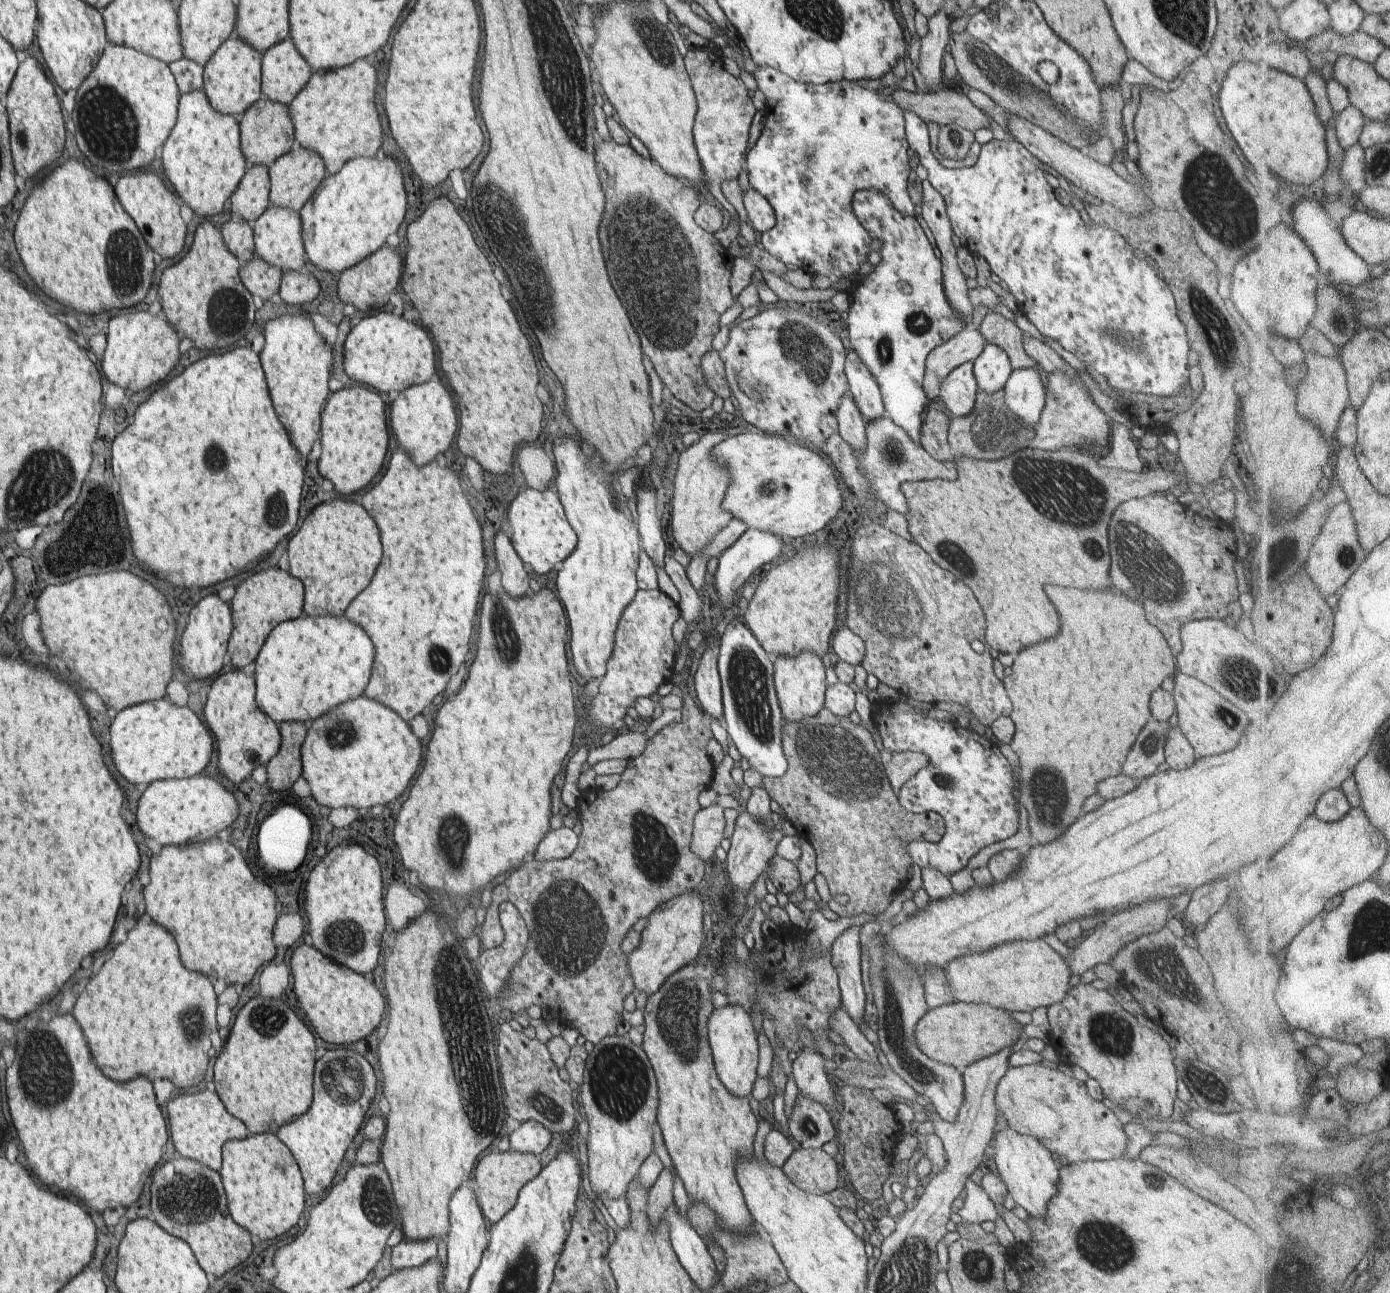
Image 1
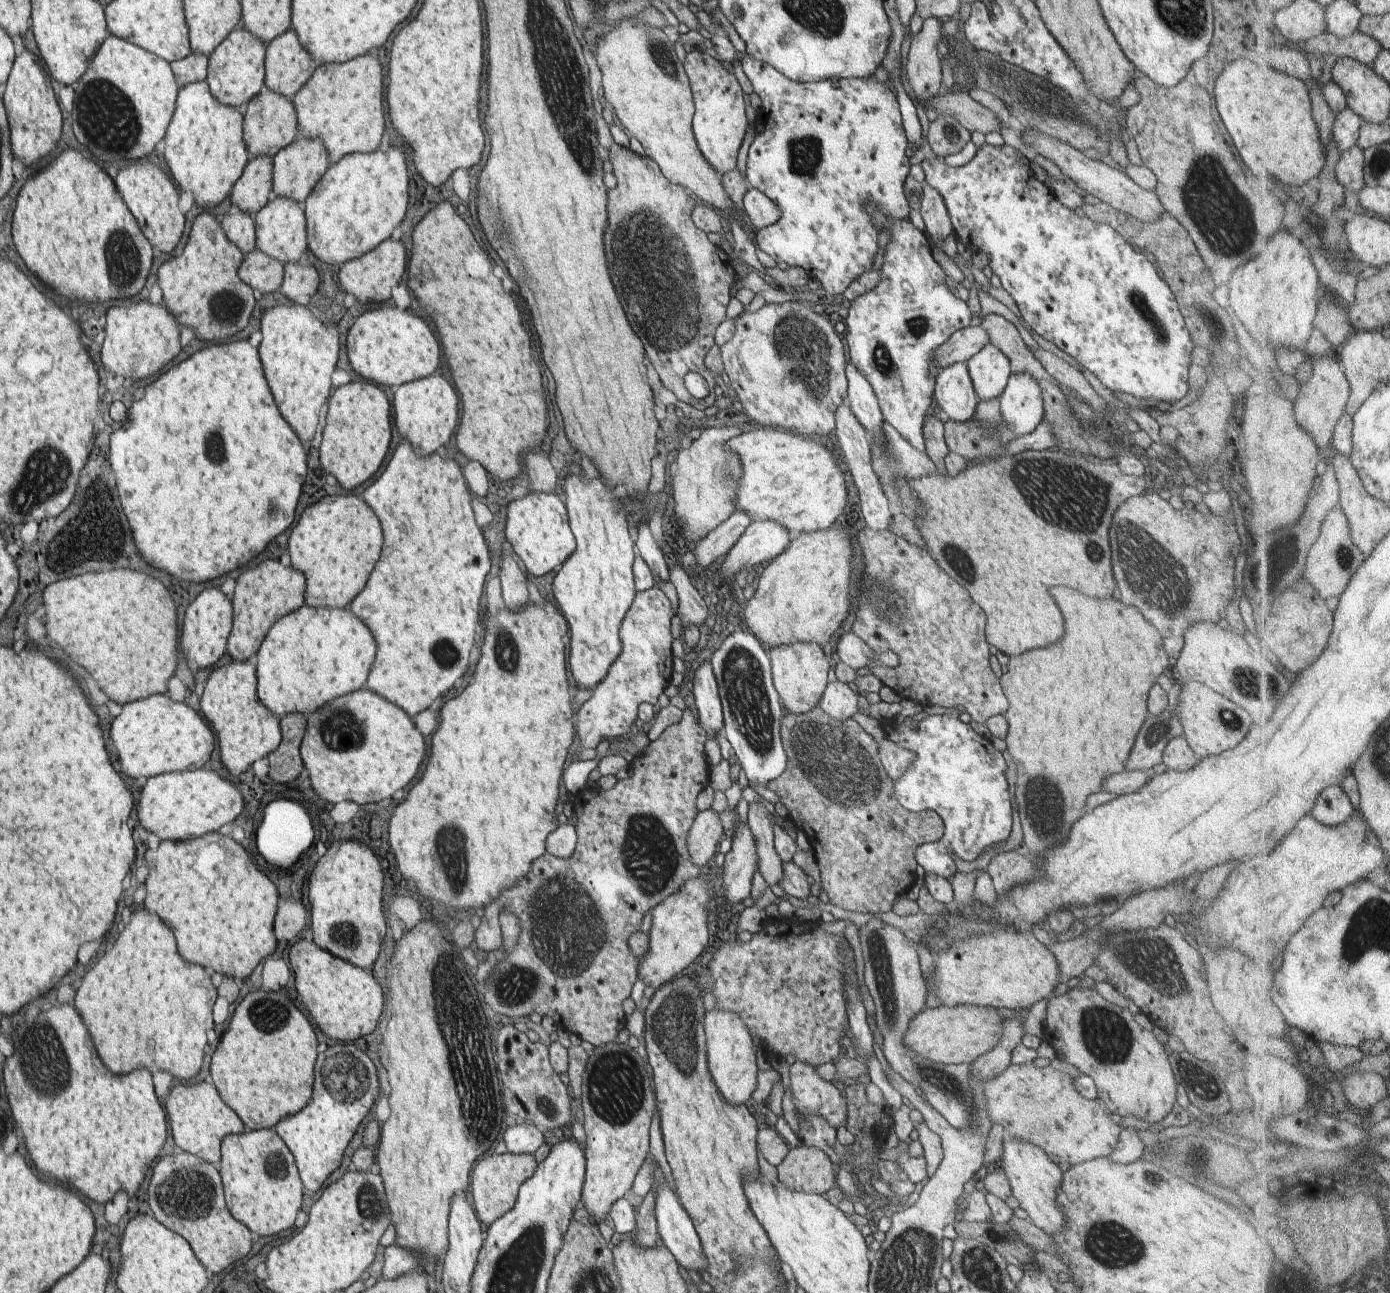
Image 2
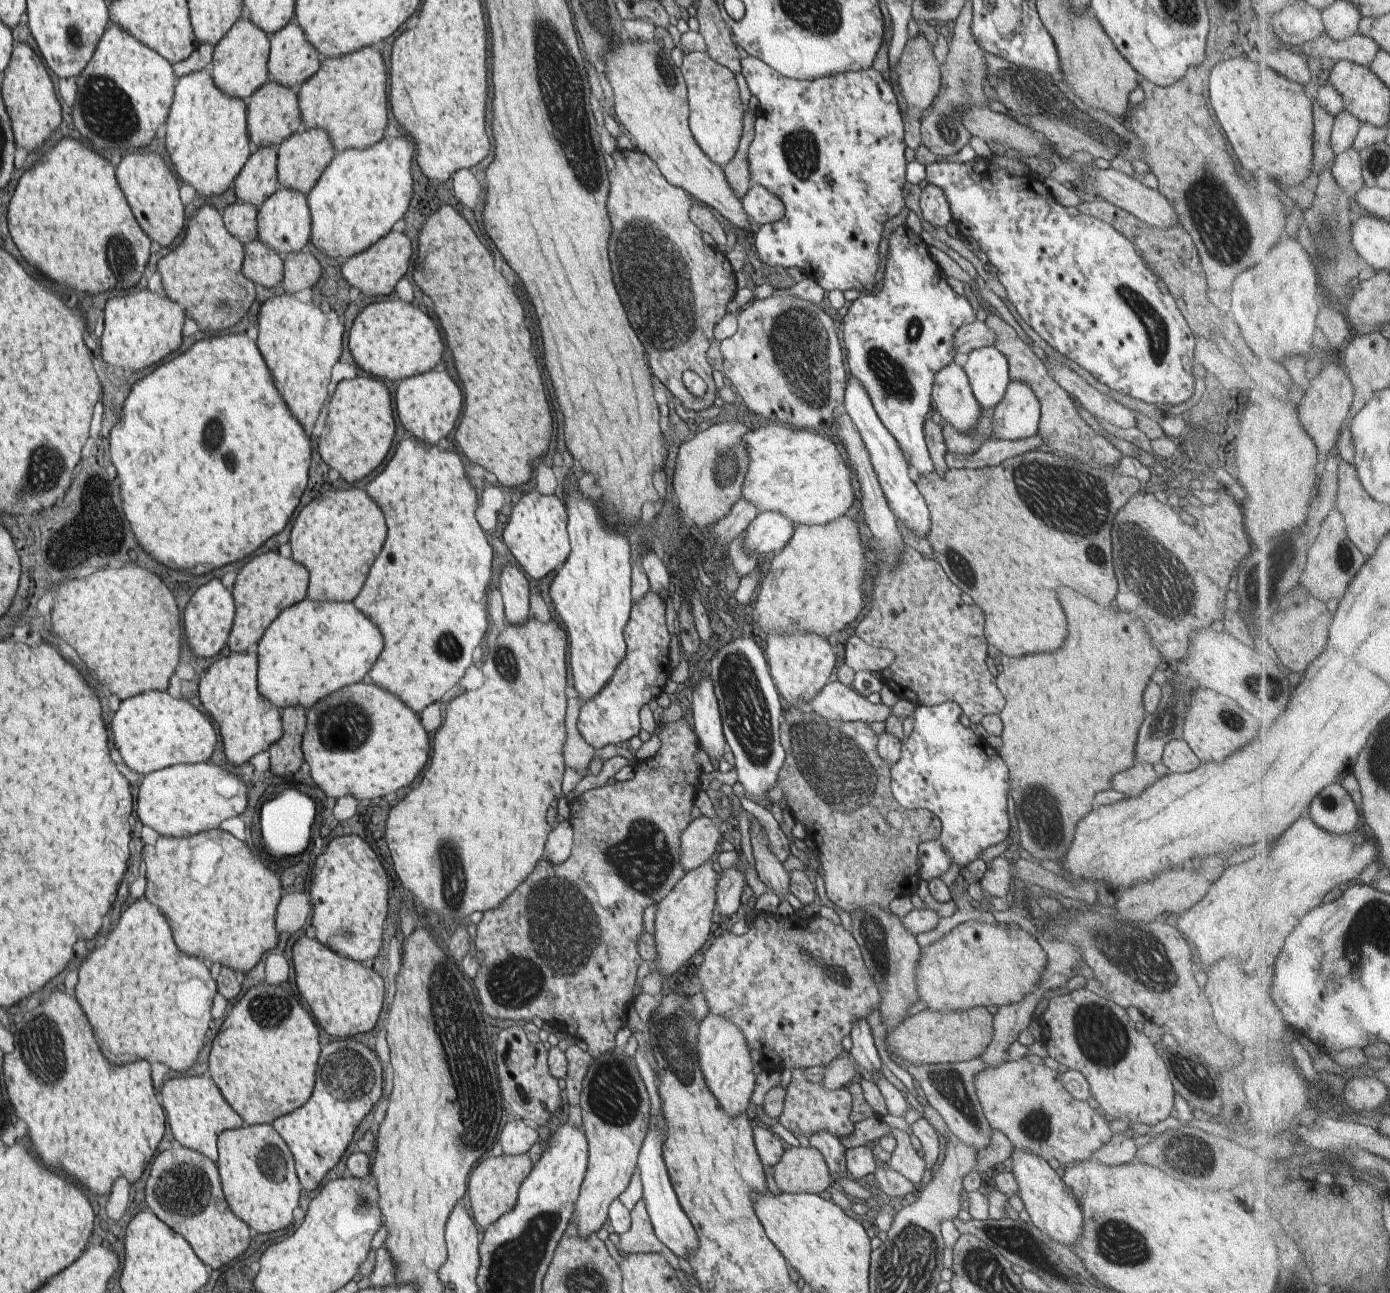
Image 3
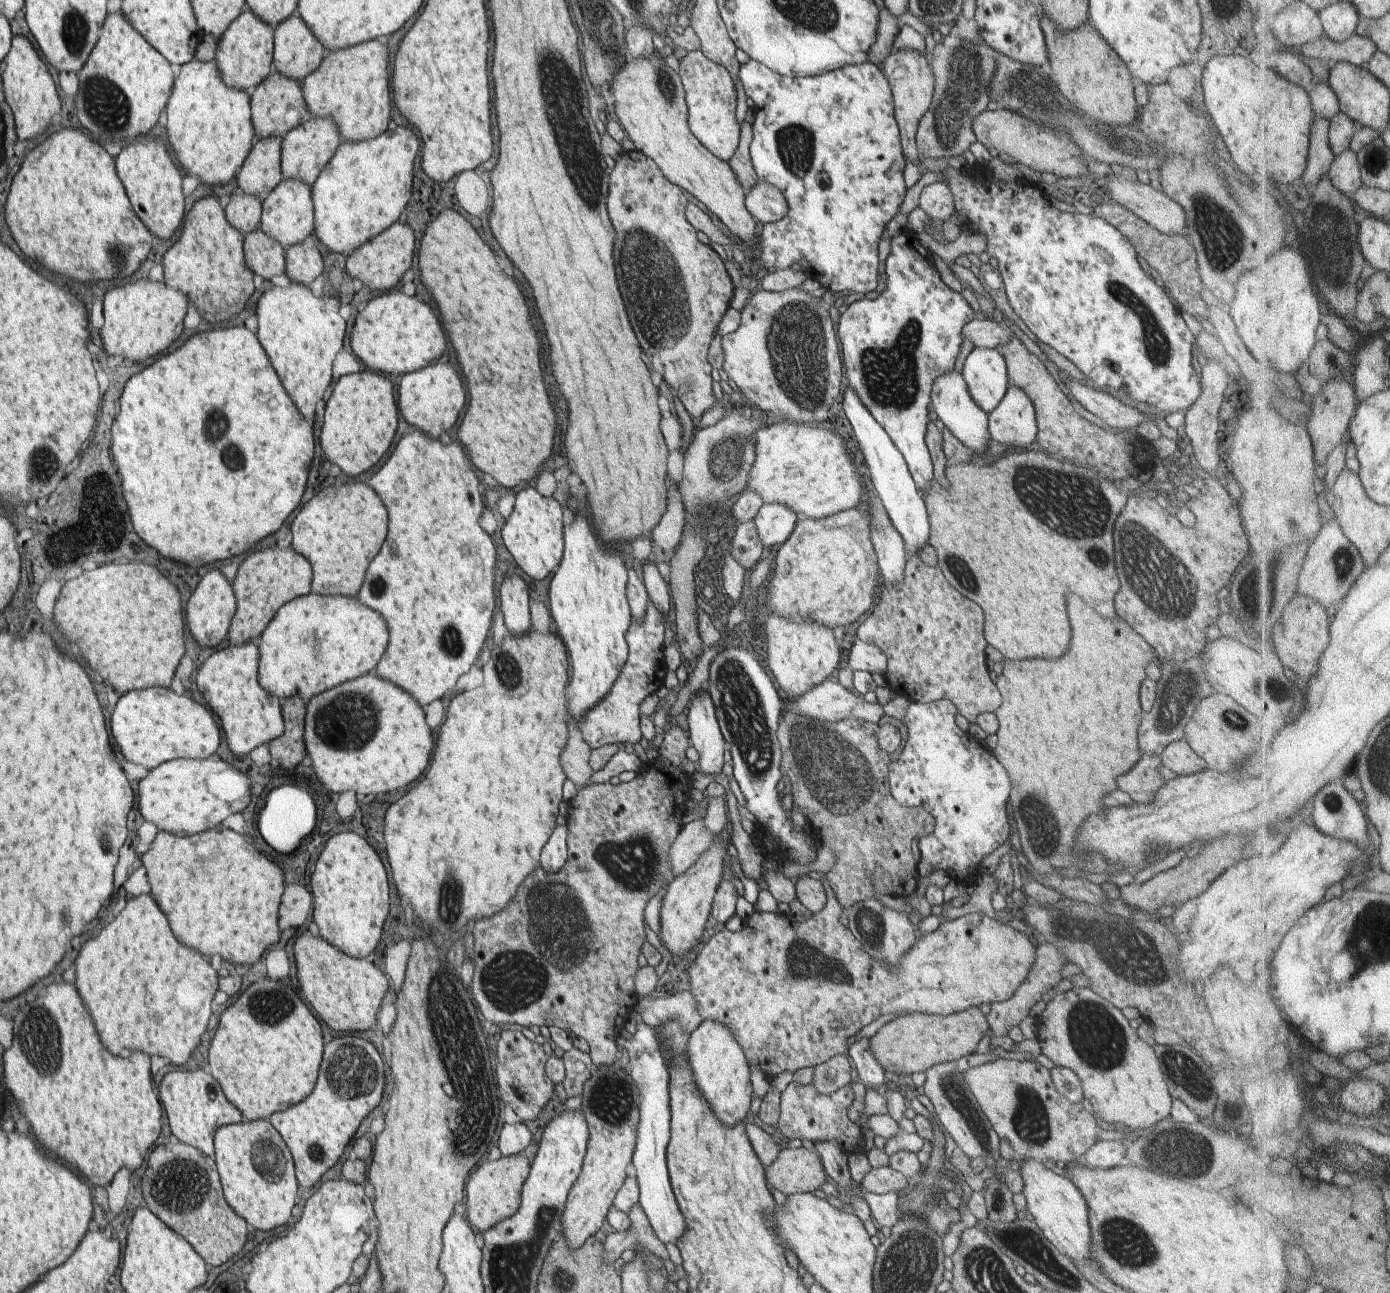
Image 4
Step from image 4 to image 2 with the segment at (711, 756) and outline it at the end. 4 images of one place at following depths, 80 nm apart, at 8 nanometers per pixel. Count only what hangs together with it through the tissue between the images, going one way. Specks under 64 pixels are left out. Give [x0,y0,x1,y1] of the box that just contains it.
[693,661,723,738]

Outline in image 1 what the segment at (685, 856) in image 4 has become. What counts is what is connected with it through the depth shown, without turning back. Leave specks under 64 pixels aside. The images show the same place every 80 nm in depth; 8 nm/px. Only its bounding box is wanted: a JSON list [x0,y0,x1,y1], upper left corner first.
[692,803,725,863]

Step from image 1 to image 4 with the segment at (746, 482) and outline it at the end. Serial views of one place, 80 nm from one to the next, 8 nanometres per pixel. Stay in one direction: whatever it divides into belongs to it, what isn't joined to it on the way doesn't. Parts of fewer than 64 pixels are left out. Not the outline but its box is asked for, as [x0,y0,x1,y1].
[747,421,863,519]

